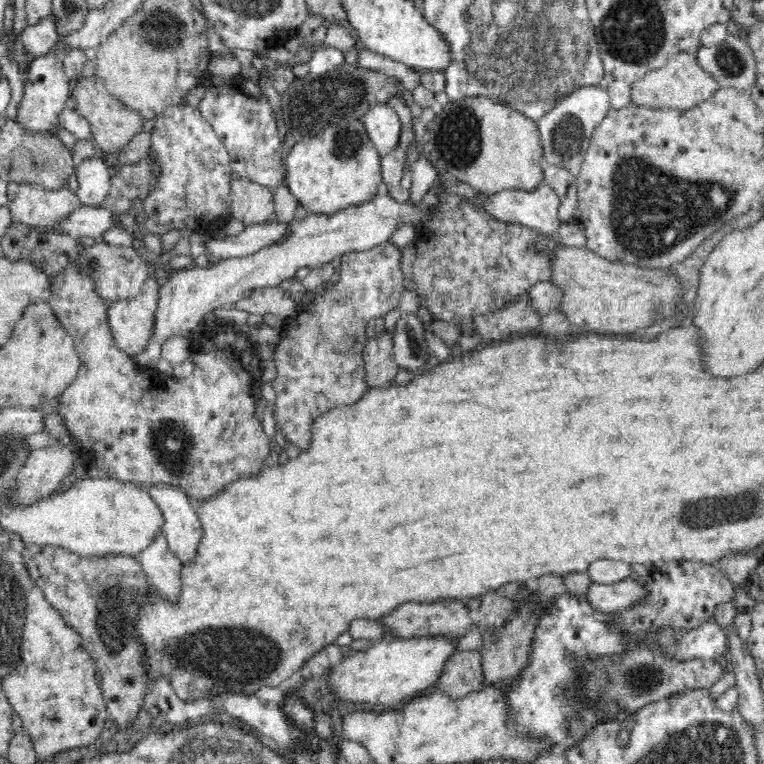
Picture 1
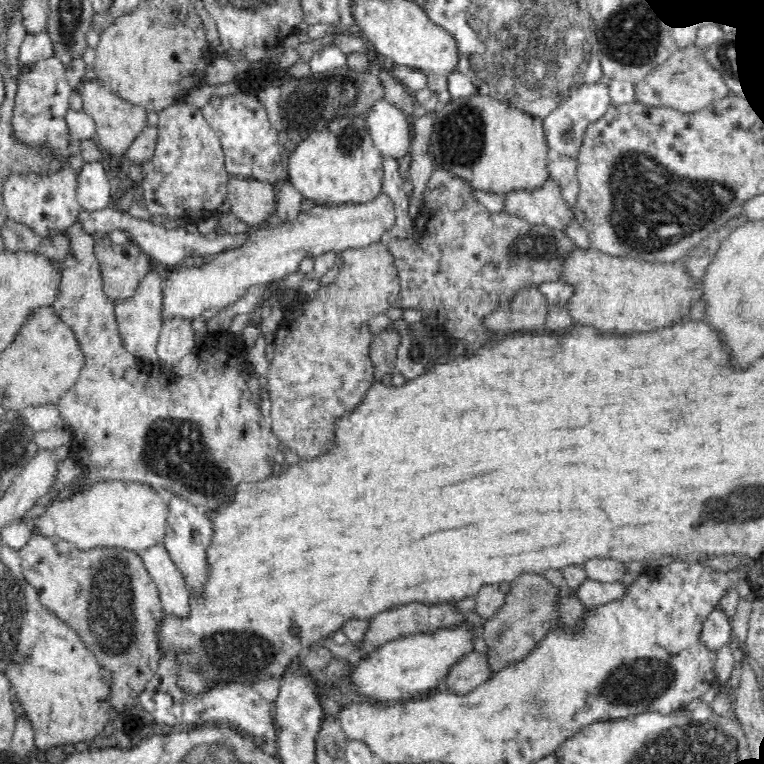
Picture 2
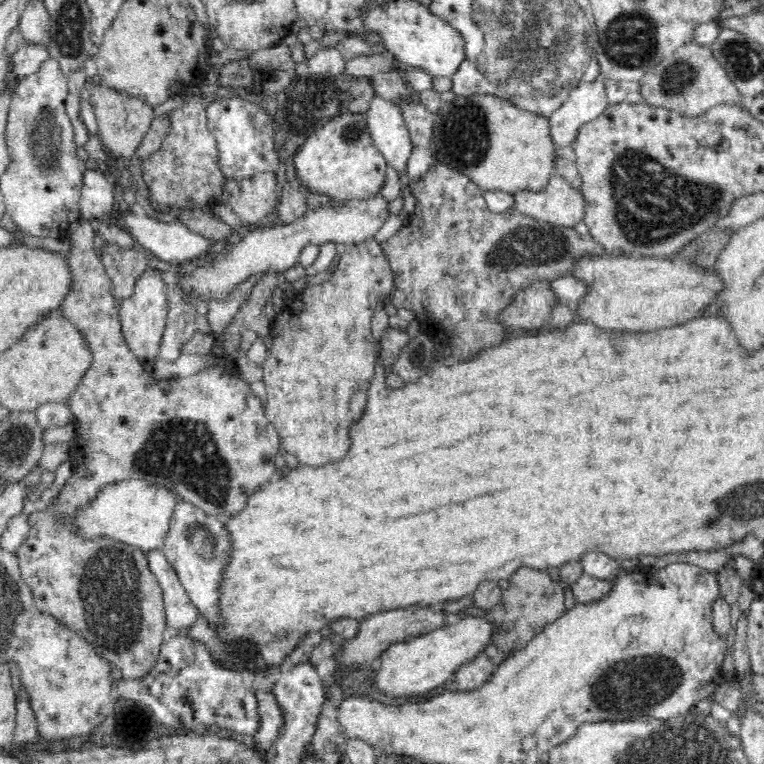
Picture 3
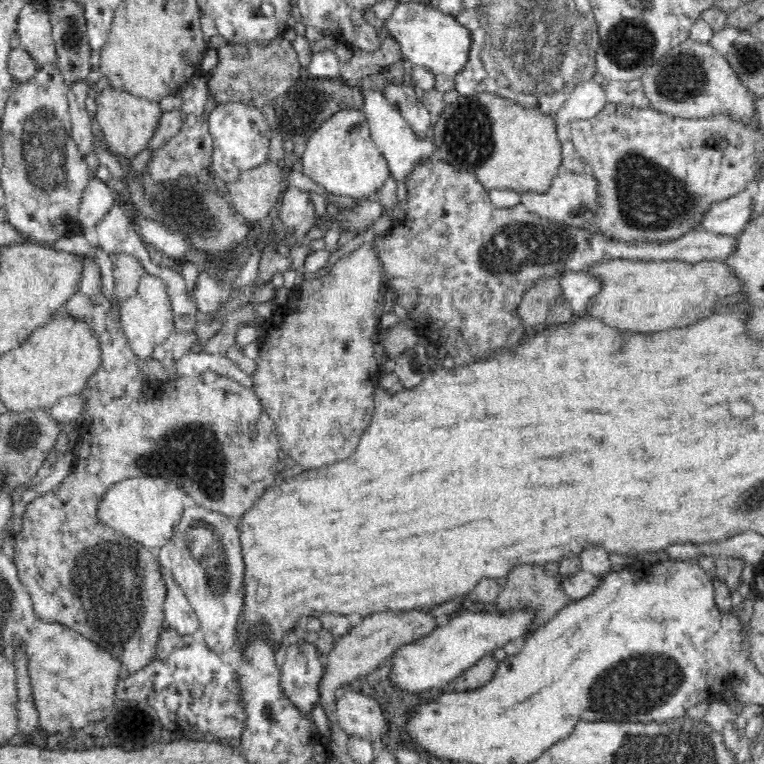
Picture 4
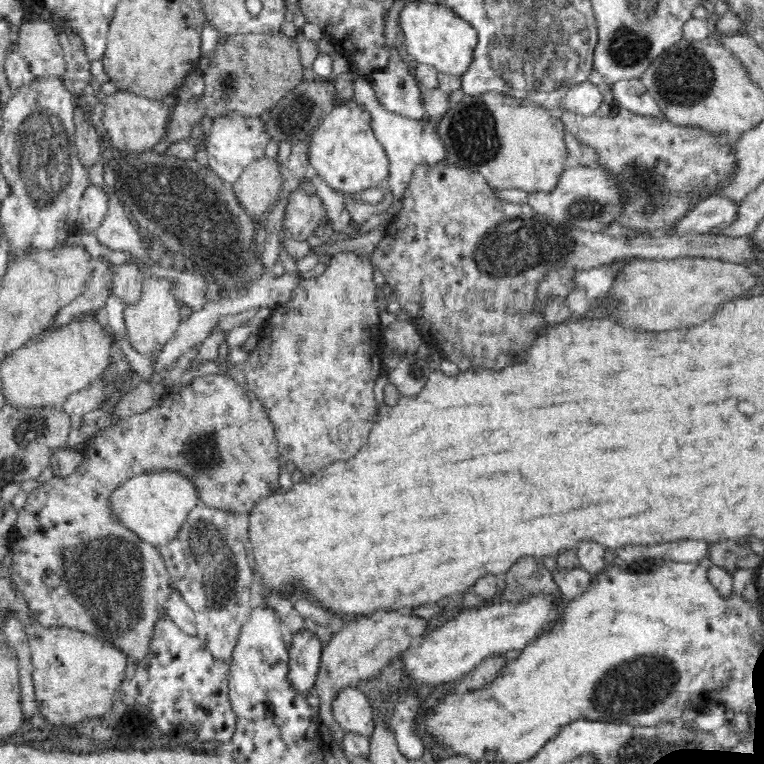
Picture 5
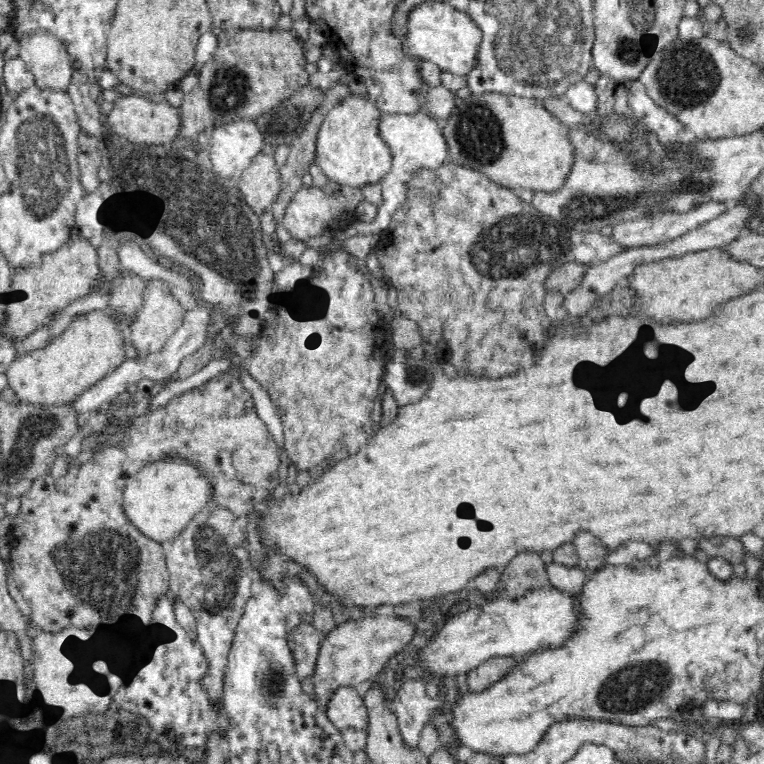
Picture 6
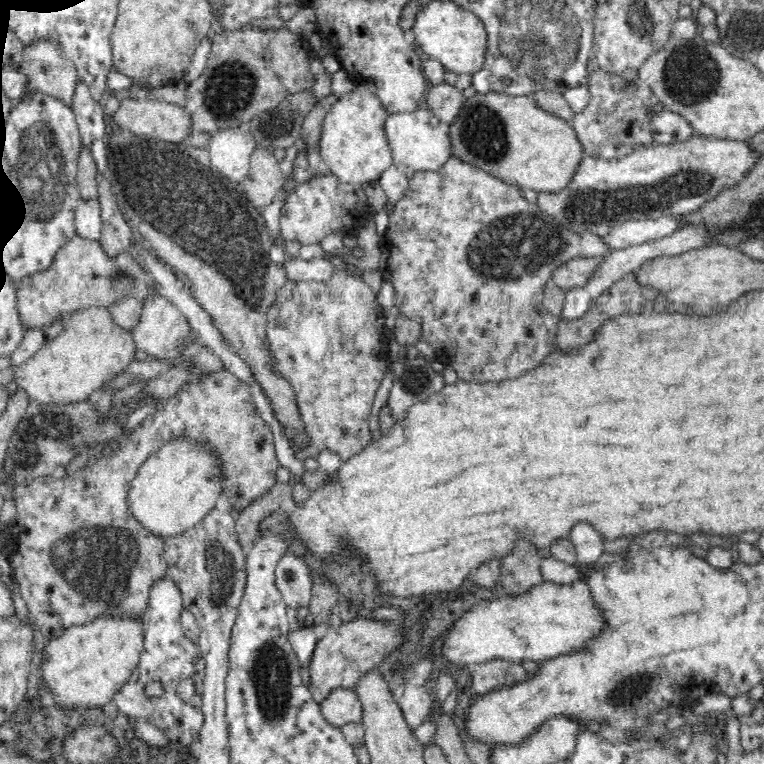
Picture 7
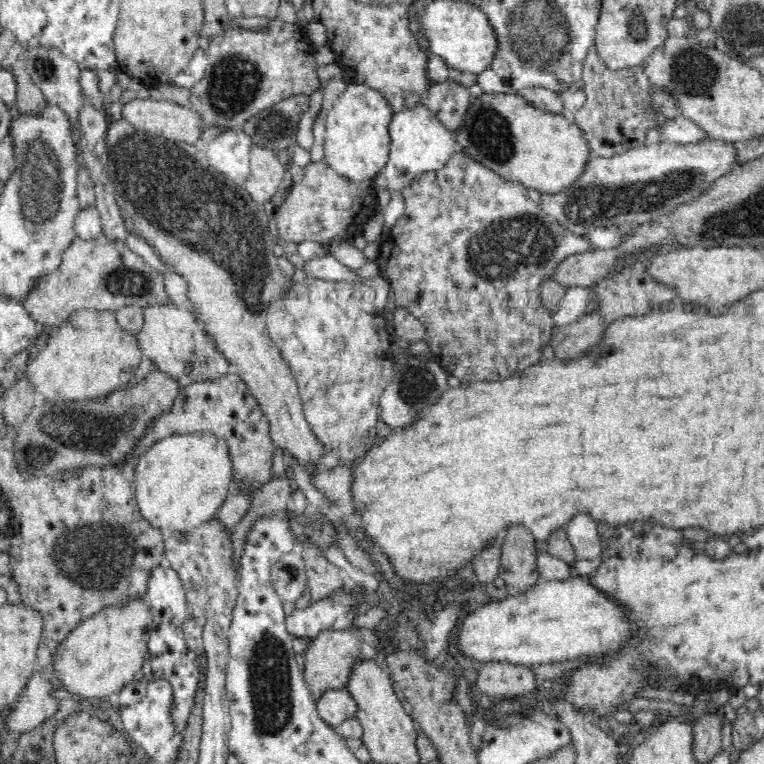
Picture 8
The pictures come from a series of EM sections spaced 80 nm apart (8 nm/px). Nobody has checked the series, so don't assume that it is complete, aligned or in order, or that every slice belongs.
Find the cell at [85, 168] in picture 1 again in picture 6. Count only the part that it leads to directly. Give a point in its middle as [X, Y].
[90, 213]

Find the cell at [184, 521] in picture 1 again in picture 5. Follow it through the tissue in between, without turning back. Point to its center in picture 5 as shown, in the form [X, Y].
[208, 564]

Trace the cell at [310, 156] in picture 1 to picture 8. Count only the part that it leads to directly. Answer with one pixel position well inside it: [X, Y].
[358, 127]

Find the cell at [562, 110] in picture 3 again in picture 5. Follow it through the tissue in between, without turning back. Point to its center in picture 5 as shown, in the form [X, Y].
[584, 99]

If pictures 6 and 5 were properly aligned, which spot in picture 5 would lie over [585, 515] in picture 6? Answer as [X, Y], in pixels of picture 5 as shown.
[585, 515]

